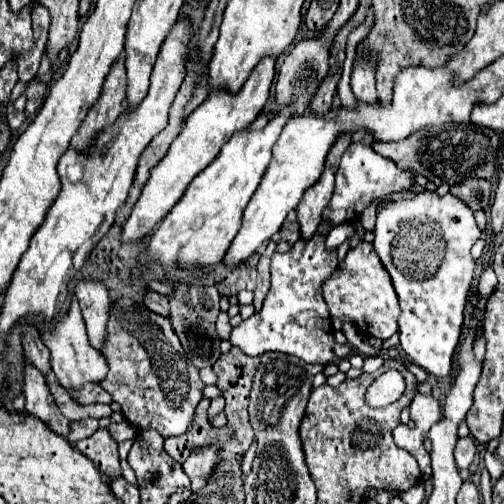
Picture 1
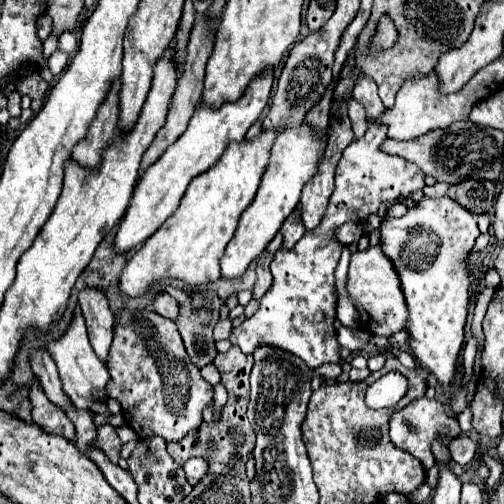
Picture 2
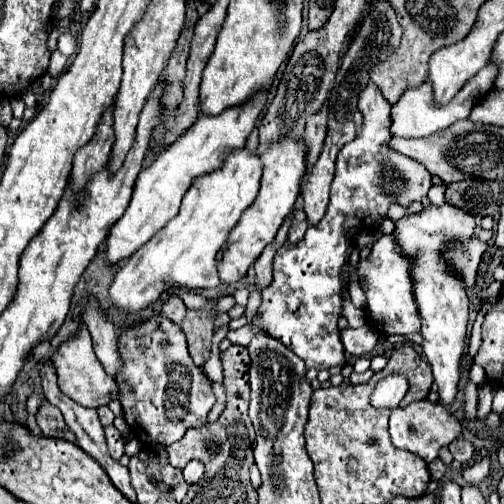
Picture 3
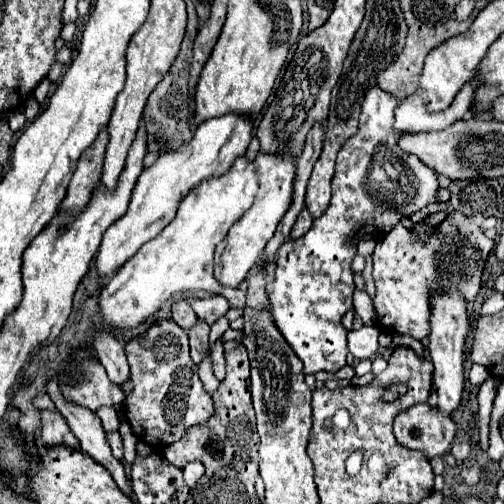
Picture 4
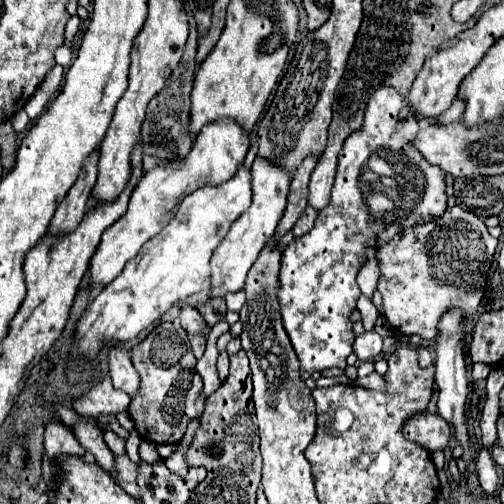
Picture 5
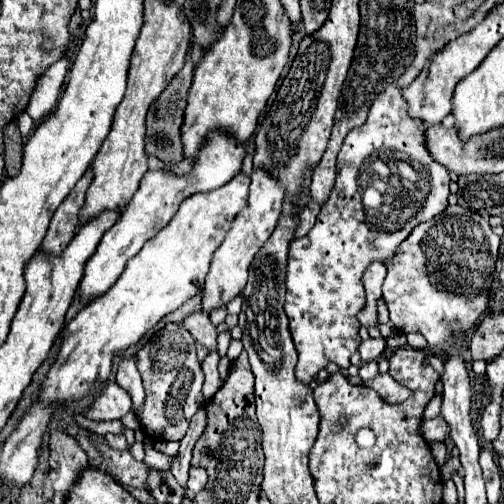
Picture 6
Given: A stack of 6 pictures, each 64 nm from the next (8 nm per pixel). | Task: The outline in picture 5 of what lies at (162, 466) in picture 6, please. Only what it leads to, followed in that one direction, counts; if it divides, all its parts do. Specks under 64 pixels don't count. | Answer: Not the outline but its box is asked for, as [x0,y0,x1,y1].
[140,440,162,464]

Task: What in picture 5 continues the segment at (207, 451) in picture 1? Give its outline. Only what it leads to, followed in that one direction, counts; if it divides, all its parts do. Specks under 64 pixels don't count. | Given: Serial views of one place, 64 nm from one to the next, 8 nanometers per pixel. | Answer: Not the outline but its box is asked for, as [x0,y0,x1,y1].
[184,466,206,490]

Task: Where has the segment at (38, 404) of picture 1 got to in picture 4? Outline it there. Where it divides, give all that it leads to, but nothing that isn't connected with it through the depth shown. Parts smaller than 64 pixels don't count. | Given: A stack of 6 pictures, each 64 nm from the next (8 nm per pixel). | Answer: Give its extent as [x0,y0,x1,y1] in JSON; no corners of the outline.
[42,410,80,450]

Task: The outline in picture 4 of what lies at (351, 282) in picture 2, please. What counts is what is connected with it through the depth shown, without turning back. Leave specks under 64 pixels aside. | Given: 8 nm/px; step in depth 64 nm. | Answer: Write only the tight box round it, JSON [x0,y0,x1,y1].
[372,210,494,340]

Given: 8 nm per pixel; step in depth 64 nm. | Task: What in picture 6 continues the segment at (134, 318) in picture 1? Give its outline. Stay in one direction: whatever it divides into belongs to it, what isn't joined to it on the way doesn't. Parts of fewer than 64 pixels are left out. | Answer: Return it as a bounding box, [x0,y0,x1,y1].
[136,324,204,440]

